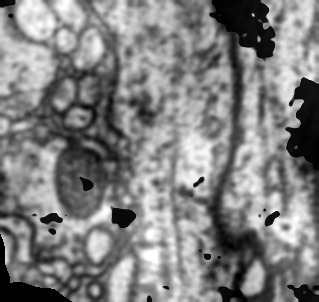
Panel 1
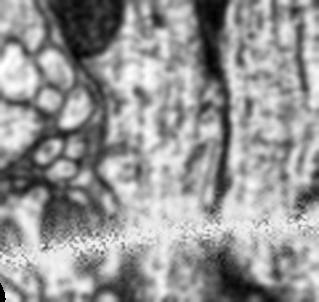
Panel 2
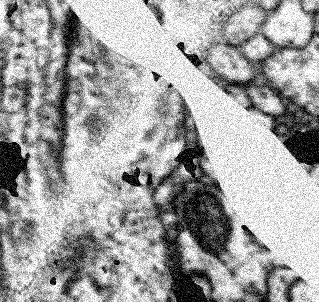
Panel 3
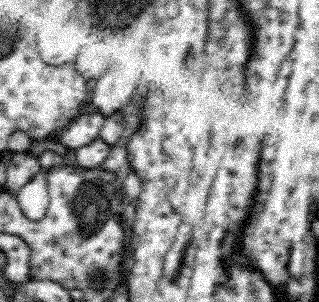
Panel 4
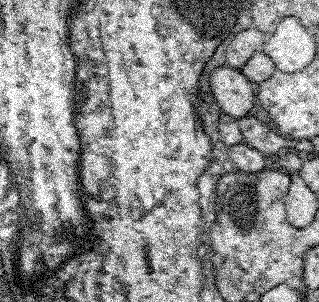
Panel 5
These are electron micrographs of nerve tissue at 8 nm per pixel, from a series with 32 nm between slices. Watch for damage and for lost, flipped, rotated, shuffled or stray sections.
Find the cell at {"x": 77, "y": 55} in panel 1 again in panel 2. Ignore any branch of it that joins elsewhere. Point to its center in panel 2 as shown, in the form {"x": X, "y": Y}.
{"x": 80, "y": 105}

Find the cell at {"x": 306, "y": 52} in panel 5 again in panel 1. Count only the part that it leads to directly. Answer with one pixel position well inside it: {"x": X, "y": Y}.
{"x": 34, "y": 16}

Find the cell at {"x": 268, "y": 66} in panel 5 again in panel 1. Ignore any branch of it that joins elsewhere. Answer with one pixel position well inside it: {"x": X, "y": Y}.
{"x": 66, "y": 42}

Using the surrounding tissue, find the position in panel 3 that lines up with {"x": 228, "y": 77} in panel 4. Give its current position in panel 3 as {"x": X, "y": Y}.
{"x": 82, "y": 63}

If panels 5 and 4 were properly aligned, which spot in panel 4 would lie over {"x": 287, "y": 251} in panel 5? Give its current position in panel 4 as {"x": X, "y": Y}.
{"x": 44, "y": 246}

